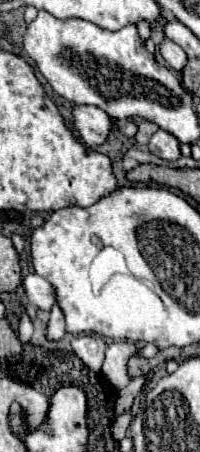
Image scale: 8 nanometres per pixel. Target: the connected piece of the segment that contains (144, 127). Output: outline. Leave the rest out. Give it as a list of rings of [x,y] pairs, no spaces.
[[[140,120],[138,122],[138,134],[136,134],[136,140],[140,142],[140,144],[148,144],[148,140],[150,140],[150,136],[154,134],[158,130],[158,126],[156,124],[152,124],[152,122],[148,122],[148,120]]]

